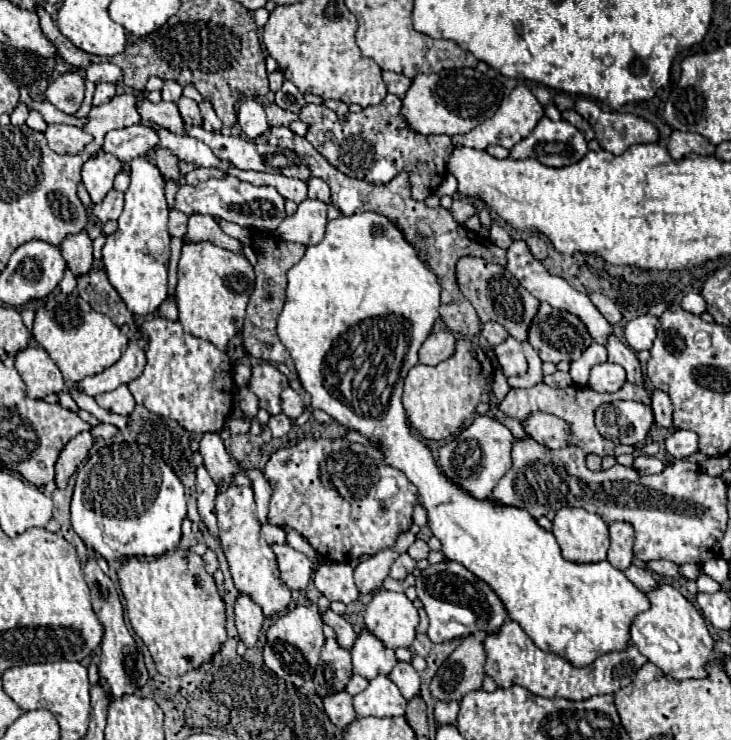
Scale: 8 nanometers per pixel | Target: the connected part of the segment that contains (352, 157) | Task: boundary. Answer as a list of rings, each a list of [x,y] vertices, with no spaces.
[[[388,94],[378,106],[370,106],[360,110],[358,114],[348,114],[342,122],[334,110],[320,104],[306,104],[300,108],[300,114],[292,113],[268,104],[266,116],[270,126],[289,127],[294,120],[302,120],[308,126],[306,140],[340,172],[350,178],[358,178],[370,184],[386,184],[394,176],[406,172],[410,180],[410,190],[414,200],[424,200],[426,196],[434,194],[436,188],[446,178],[444,164],[448,162],[448,152],[452,152],[454,144],[446,134],[418,134],[410,130],[408,122],[400,114],[402,100],[394,94]]]

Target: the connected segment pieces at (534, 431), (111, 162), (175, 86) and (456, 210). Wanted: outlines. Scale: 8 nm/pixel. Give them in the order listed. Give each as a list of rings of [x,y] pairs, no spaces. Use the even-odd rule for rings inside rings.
[[[532,412],[526,420],[522,420],[522,426],[532,440],[536,440],[538,444],[542,444],[550,450],[560,450],[568,442],[570,426],[566,420],[562,420],[554,414]]]
[[[108,154],[94,156],[82,166],[82,184],[86,186],[92,204],[104,200],[104,196],[112,190],[114,176],[120,170],[122,170],[122,162]]]
[[[167,80],[164,82],[161,96],[164,101],[174,102],[182,96],[183,88],[177,82],[173,80]]]
[[[456,198],[454,204],[452,204],[452,208],[450,208],[450,212],[452,212],[452,216],[454,216],[454,220],[456,220],[458,224],[464,224],[470,216],[476,214],[476,208],[472,206],[470,200],[466,200],[466,198]]]

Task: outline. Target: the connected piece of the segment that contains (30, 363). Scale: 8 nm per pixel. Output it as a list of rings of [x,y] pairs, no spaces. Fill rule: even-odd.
[[[44,348],[20,350],[16,356],[16,370],[26,384],[28,398],[46,398],[48,394],[64,390],[62,372]]]

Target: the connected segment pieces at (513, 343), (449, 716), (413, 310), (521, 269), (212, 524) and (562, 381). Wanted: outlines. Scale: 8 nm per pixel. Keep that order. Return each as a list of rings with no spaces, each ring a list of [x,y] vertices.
[[[508,336],[504,344],[494,346],[494,352],[496,352],[496,358],[498,358],[500,370],[502,370],[502,374],[506,378],[508,376],[522,376],[522,374],[526,374],[528,364],[526,364],[526,358],[524,358],[522,344],[518,340],[512,340],[512,336]]]
[[[436,702],[434,716],[436,716],[438,724],[456,724],[458,702]]]
[[[362,212],[362,214],[354,214],[354,216],[340,216],[336,220],[330,220],[326,226],[326,236],[320,244],[312,246],[306,250],[304,258],[294,264],[288,270],[288,288],[286,288],[286,304],[284,310],[278,318],[278,336],[280,342],[286,346],[286,350],[290,352],[294,366],[298,370],[300,382],[304,386],[304,390],[310,394],[310,408],[320,408],[326,414],[330,414],[334,420],[338,420],[342,426],[360,432],[362,436],[380,442],[382,444],[382,452],[386,456],[386,464],[402,470],[406,474],[406,478],[418,488],[420,492],[420,504],[428,510],[428,524],[432,534],[442,542],[442,552],[448,560],[460,562],[462,566],[466,566],[470,572],[474,572],[478,578],[482,578],[484,582],[488,582],[492,586],[492,590],[500,596],[500,600],[504,600],[504,606],[508,608],[508,614],[514,622],[518,622],[522,626],[522,630],[532,638],[532,642],[544,650],[544,652],[554,652],[558,656],[562,656],[564,660],[568,660],[570,664],[574,664],[576,668],[584,668],[588,664],[592,664],[598,656],[614,652],[614,650],[626,650],[630,646],[630,624],[634,620],[636,614],[644,612],[650,608],[650,600],[644,592],[640,592],[626,576],[622,570],[616,570],[610,562],[594,562],[594,564],[574,564],[562,558],[560,554],[560,546],[554,538],[552,532],[544,530],[538,526],[538,522],[524,512],[524,508],[512,508],[512,506],[496,506],[490,498],[488,500],[476,500],[472,496],[468,496],[460,486],[452,484],[438,468],[438,464],[434,462],[430,450],[410,434],[410,426],[406,420],[406,412],[402,408],[402,386],[404,386],[404,378],[408,374],[408,370],[412,366],[418,364],[418,350],[424,344],[424,340],[428,338],[434,322],[438,320],[438,306],[440,306],[440,284],[436,280],[436,276],[424,266],[424,262],[416,256],[416,250],[404,240],[402,232],[396,228],[396,224],[392,224],[388,218],[376,214],[376,212]]]
[[[516,240],[516,242],[512,242],[512,246],[508,248],[508,266],[506,266],[506,268],[518,278],[518,282],[520,282],[534,298],[538,298],[540,302],[548,302],[550,306],[554,306],[554,308],[558,308],[558,310],[566,310],[566,312],[578,316],[578,318],[586,324],[586,328],[588,328],[590,336],[594,338],[594,342],[606,344],[608,336],[614,334],[612,324],[608,324],[608,320],[598,312],[598,308],[592,304],[592,300],[590,300],[586,294],[574,290],[564,278],[560,278],[560,276],[550,276],[550,274],[544,270],[544,266],[540,264],[540,260],[536,260],[536,258],[528,252],[528,246],[526,246],[524,240]]]
[[[204,464],[196,468],[196,496],[198,496],[198,512],[208,526],[208,530],[216,536],[218,526],[216,526],[216,510],[214,510],[214,500],[216,500],[216,484],[210,478],[208,470]]]
[[[556,372],[552,376],[544,376],[544,382],[552,388],[568,388],[574,384],[574,380],[570,378],[570,374],[564,374],[564,372]]]

